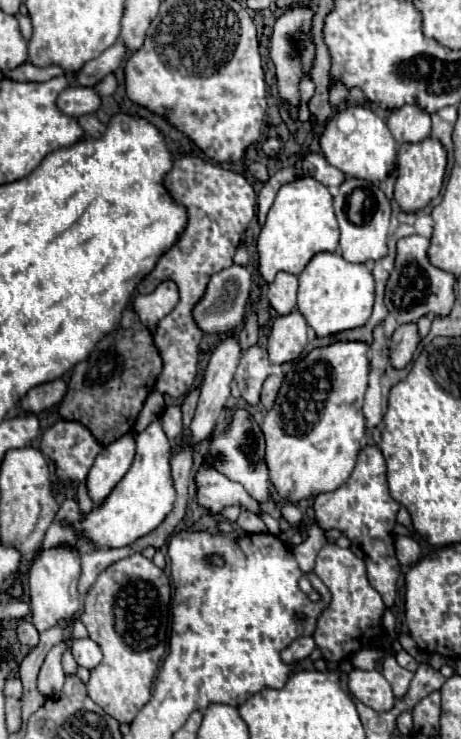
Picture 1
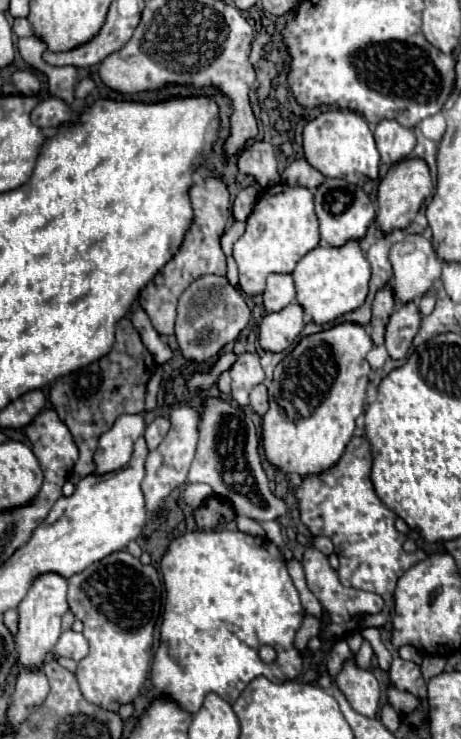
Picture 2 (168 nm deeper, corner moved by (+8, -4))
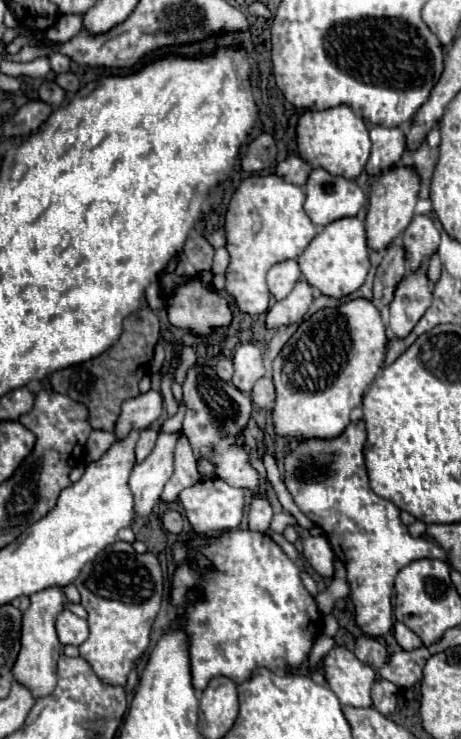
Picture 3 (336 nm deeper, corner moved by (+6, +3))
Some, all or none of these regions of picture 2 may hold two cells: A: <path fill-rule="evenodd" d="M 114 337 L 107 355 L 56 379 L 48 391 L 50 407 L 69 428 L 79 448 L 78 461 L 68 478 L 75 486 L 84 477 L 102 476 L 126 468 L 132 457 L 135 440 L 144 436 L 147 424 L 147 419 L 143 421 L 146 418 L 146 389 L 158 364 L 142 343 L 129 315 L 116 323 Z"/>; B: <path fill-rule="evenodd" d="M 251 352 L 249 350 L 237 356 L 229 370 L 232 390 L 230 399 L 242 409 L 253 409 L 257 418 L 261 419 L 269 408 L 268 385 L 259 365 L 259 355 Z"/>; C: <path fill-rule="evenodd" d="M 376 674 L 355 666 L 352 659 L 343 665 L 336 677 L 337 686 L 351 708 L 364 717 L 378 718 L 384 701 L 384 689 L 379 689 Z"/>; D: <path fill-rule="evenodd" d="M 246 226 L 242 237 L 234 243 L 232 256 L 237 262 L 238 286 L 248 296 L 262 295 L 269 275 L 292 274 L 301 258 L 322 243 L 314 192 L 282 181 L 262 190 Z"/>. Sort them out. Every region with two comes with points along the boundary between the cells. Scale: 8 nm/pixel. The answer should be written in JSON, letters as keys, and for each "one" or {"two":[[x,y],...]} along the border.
{"A":{"two":[[144,414],[121,414],[98,439],[92,456],[93,474]]},"B":{"two":[[265,383],[260,382],[249,392],[248,408]]},"C":"one","D":"one"}

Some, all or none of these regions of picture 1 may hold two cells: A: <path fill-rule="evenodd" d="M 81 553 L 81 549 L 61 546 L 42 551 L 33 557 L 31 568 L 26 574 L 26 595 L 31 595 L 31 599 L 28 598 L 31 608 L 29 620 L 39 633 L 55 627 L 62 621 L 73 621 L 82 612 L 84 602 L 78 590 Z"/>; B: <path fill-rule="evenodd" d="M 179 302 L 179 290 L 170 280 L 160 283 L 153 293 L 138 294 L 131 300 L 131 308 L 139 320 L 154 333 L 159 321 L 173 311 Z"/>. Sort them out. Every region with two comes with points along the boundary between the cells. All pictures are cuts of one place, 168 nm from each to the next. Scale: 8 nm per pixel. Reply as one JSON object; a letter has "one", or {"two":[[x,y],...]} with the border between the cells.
{"A":"one","B":"one"}

